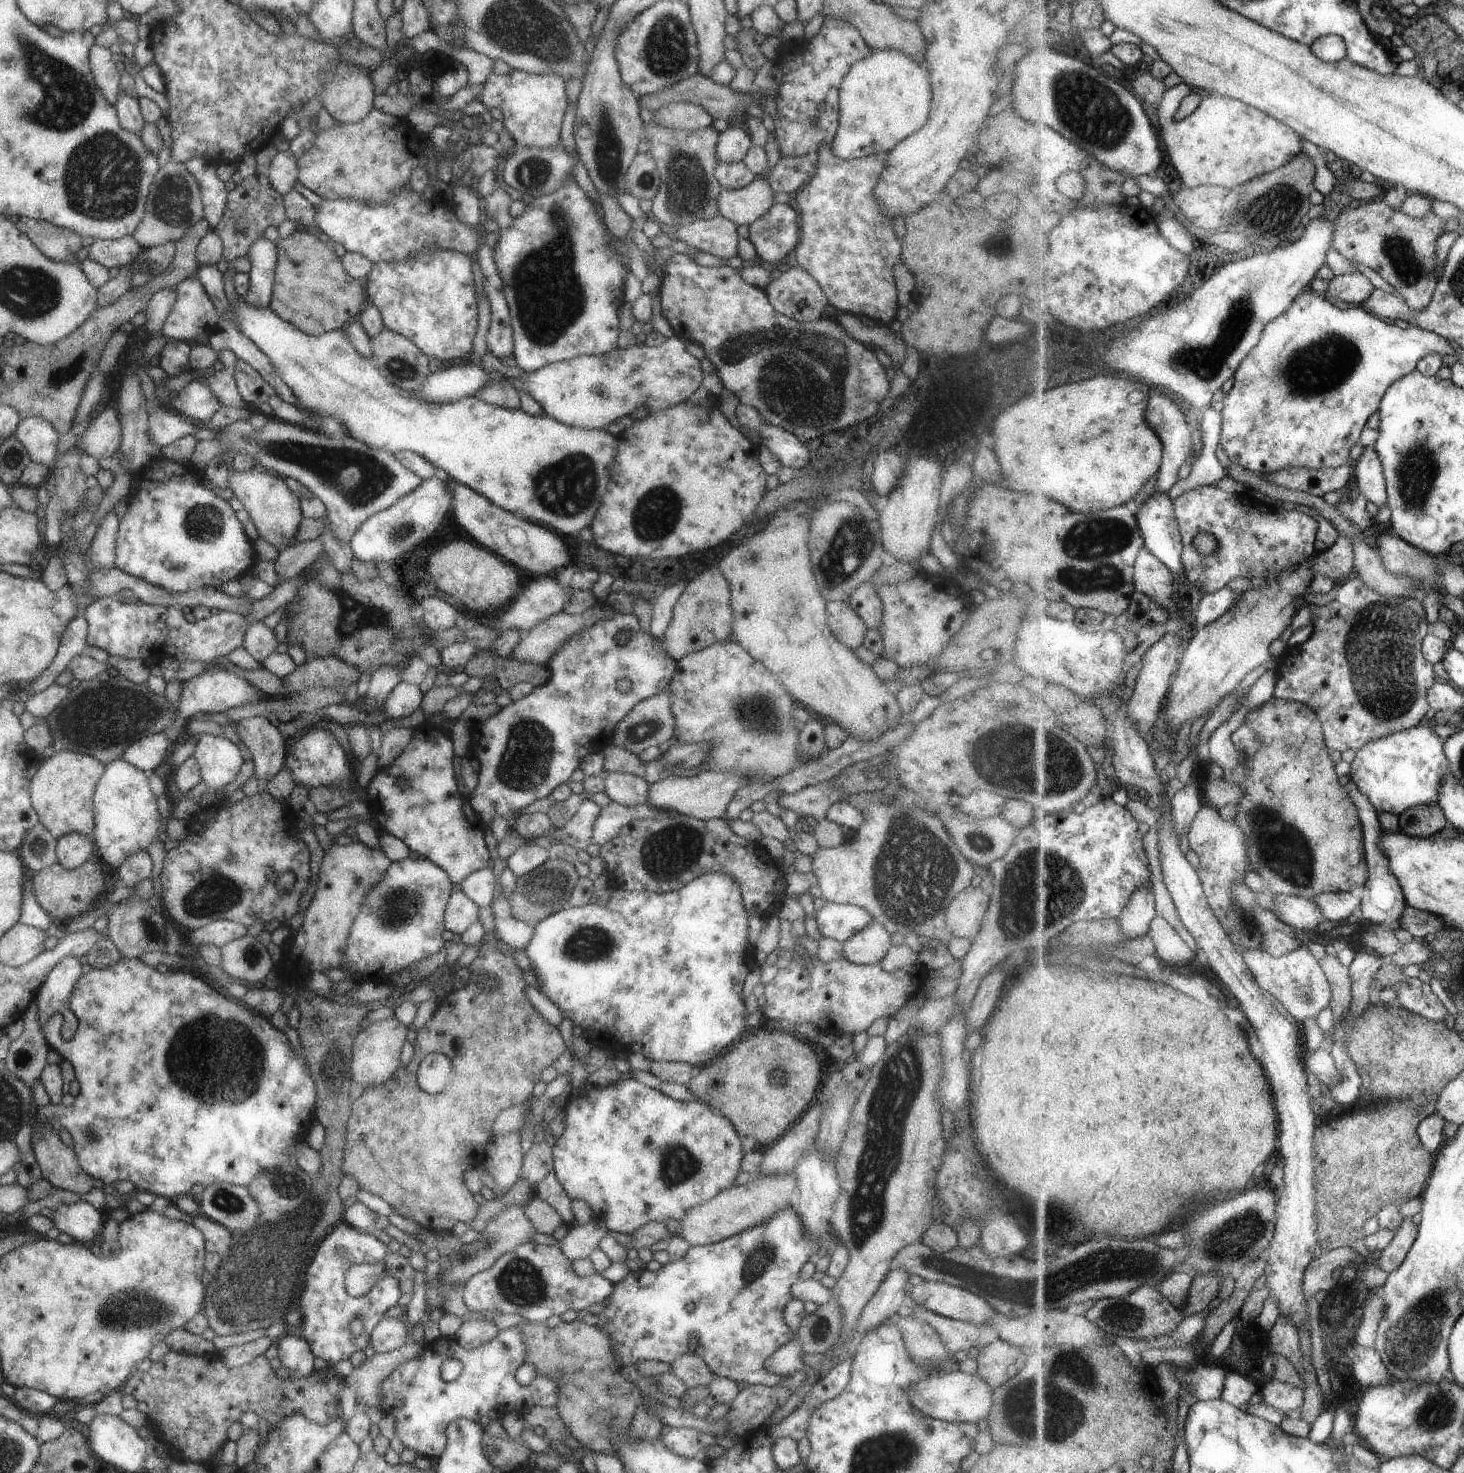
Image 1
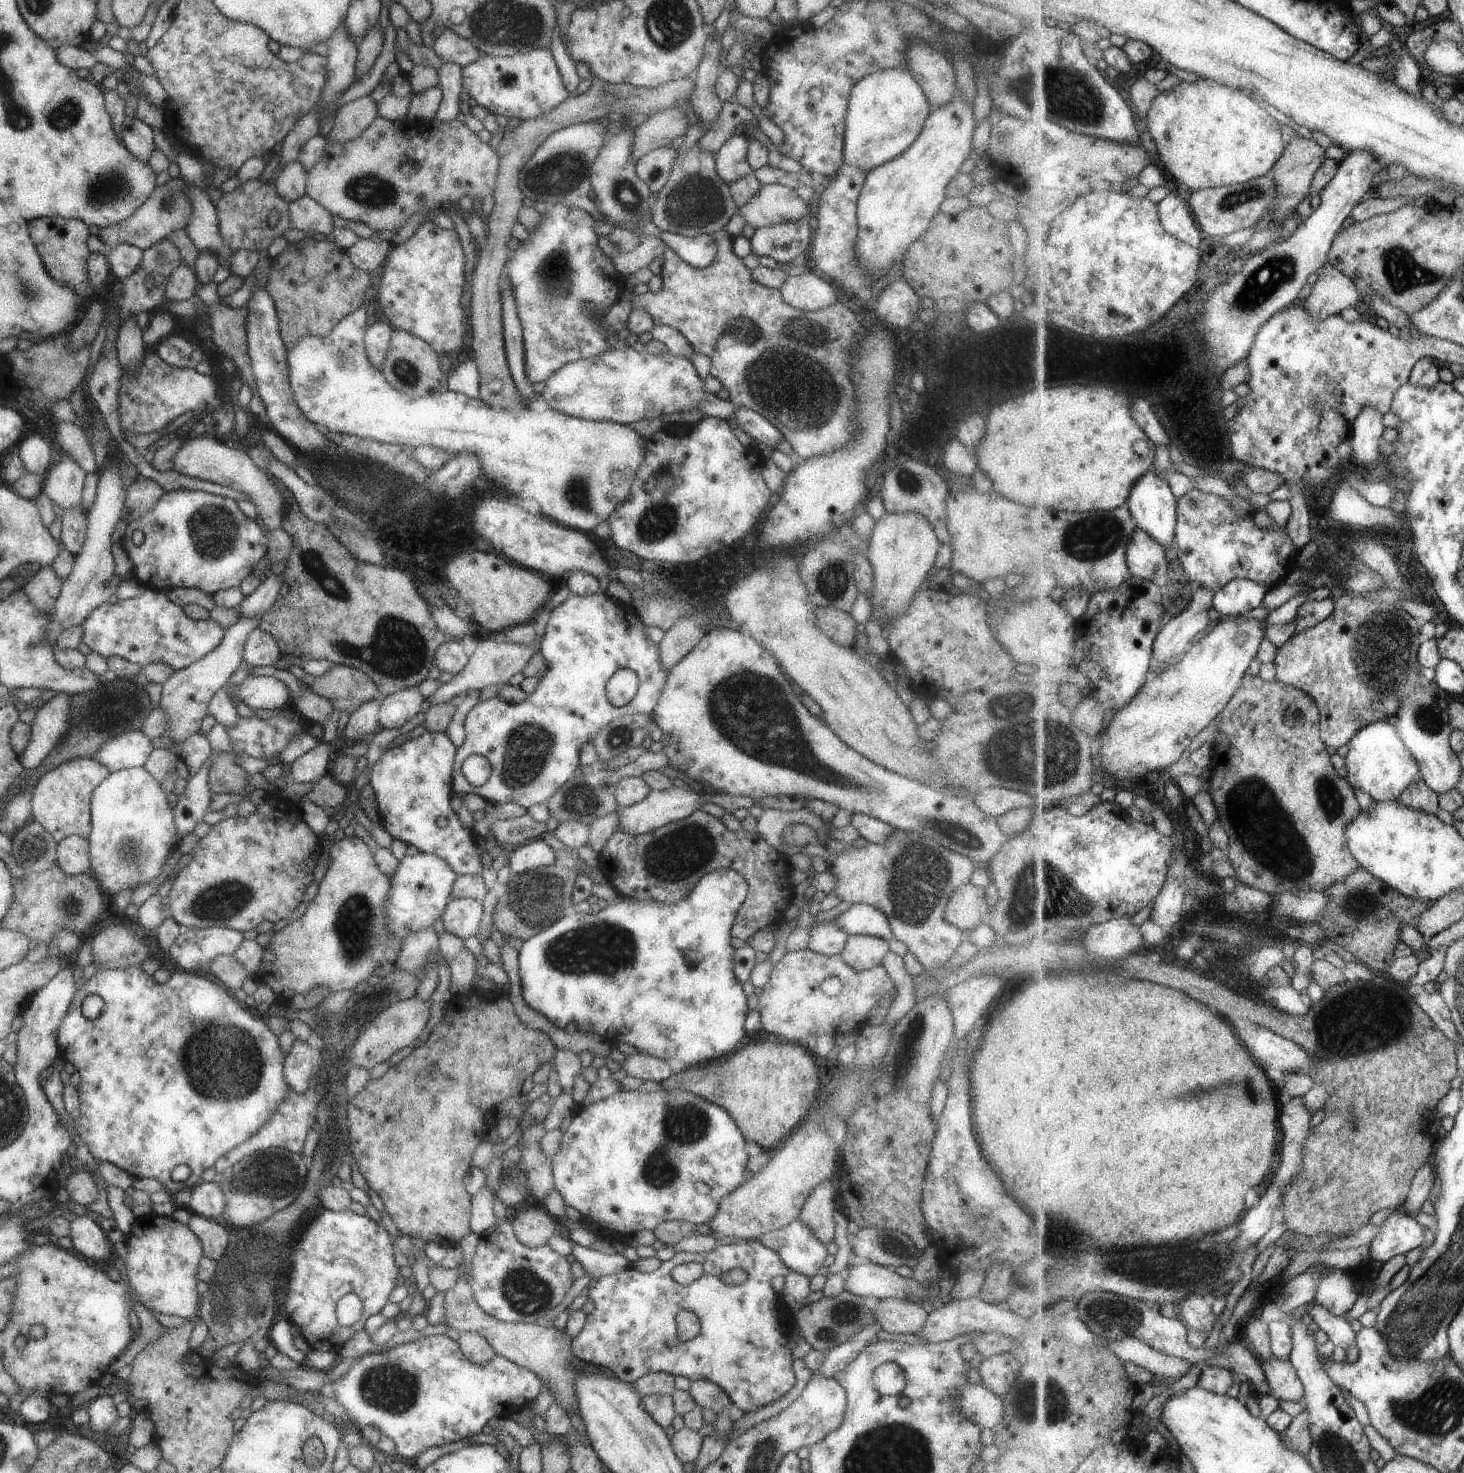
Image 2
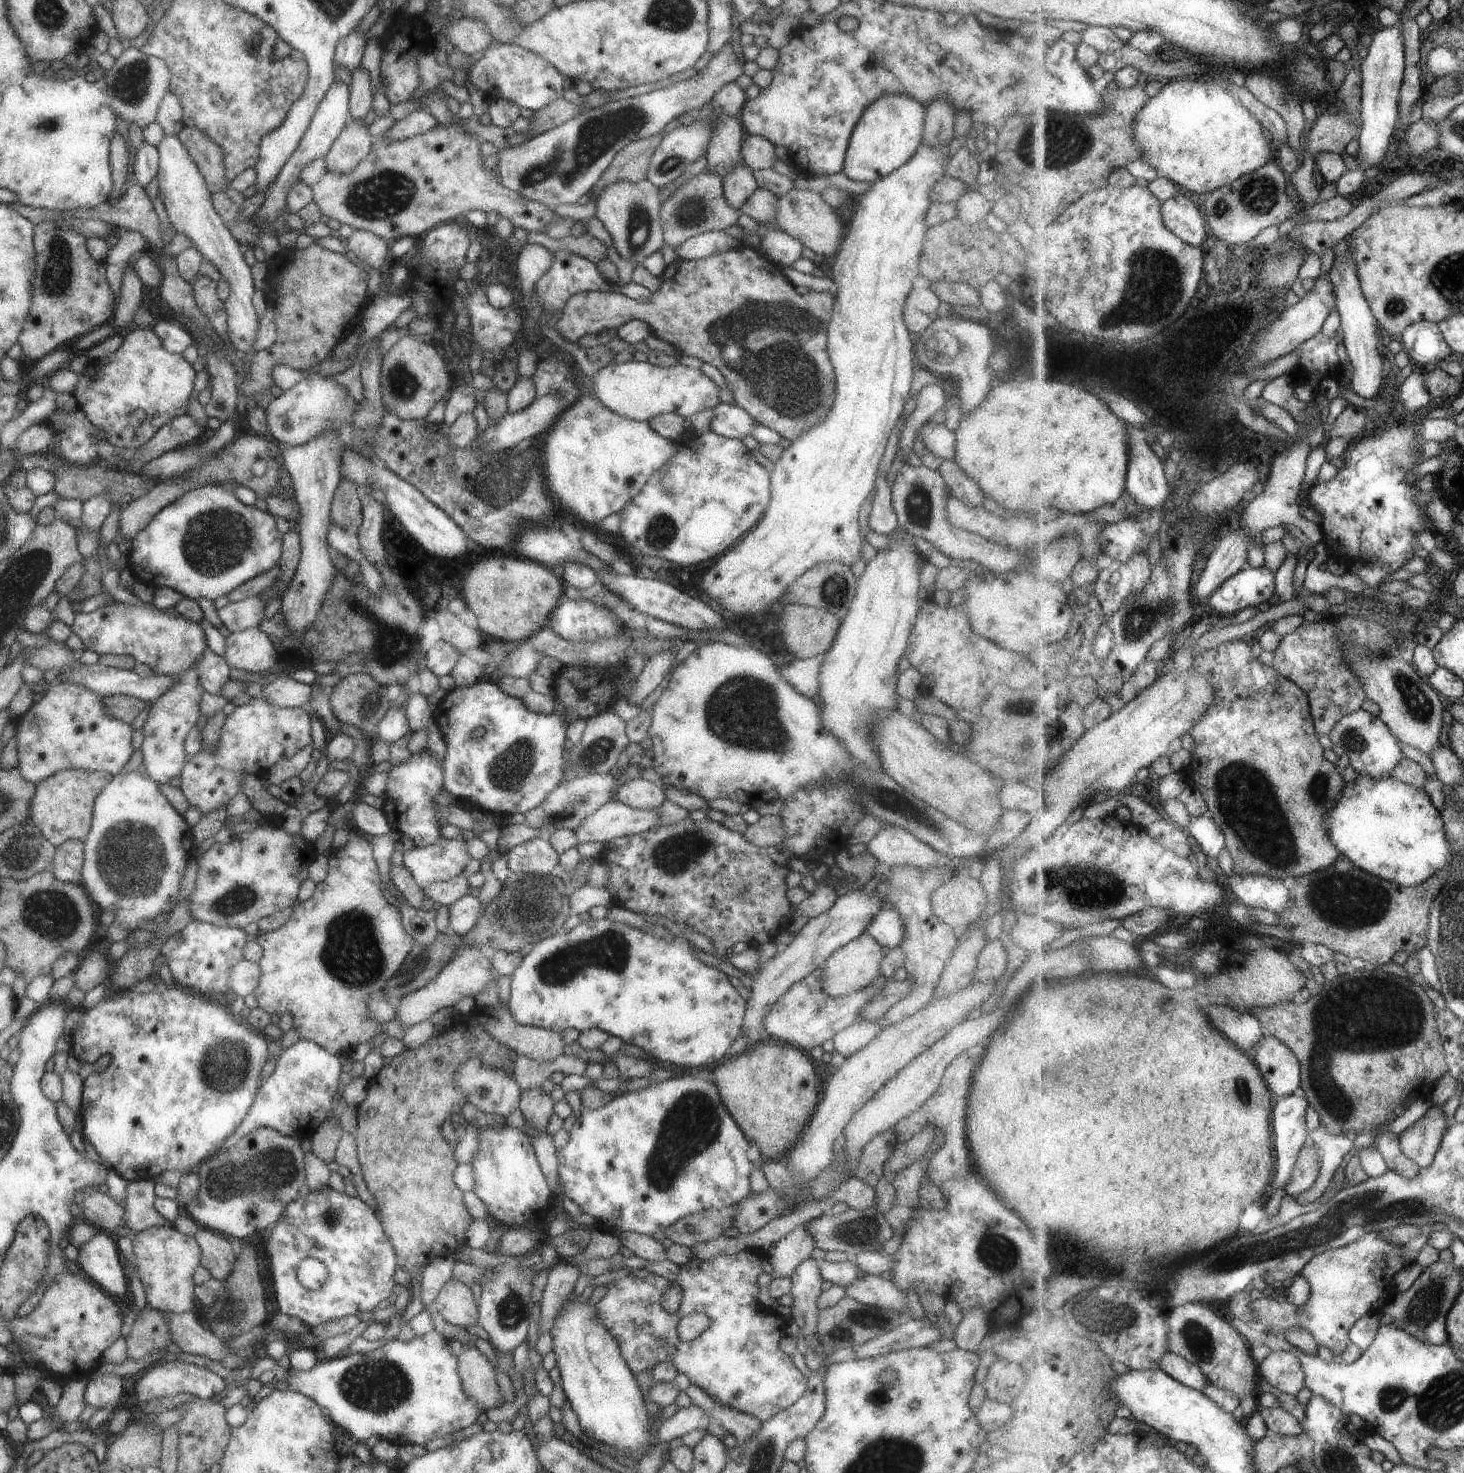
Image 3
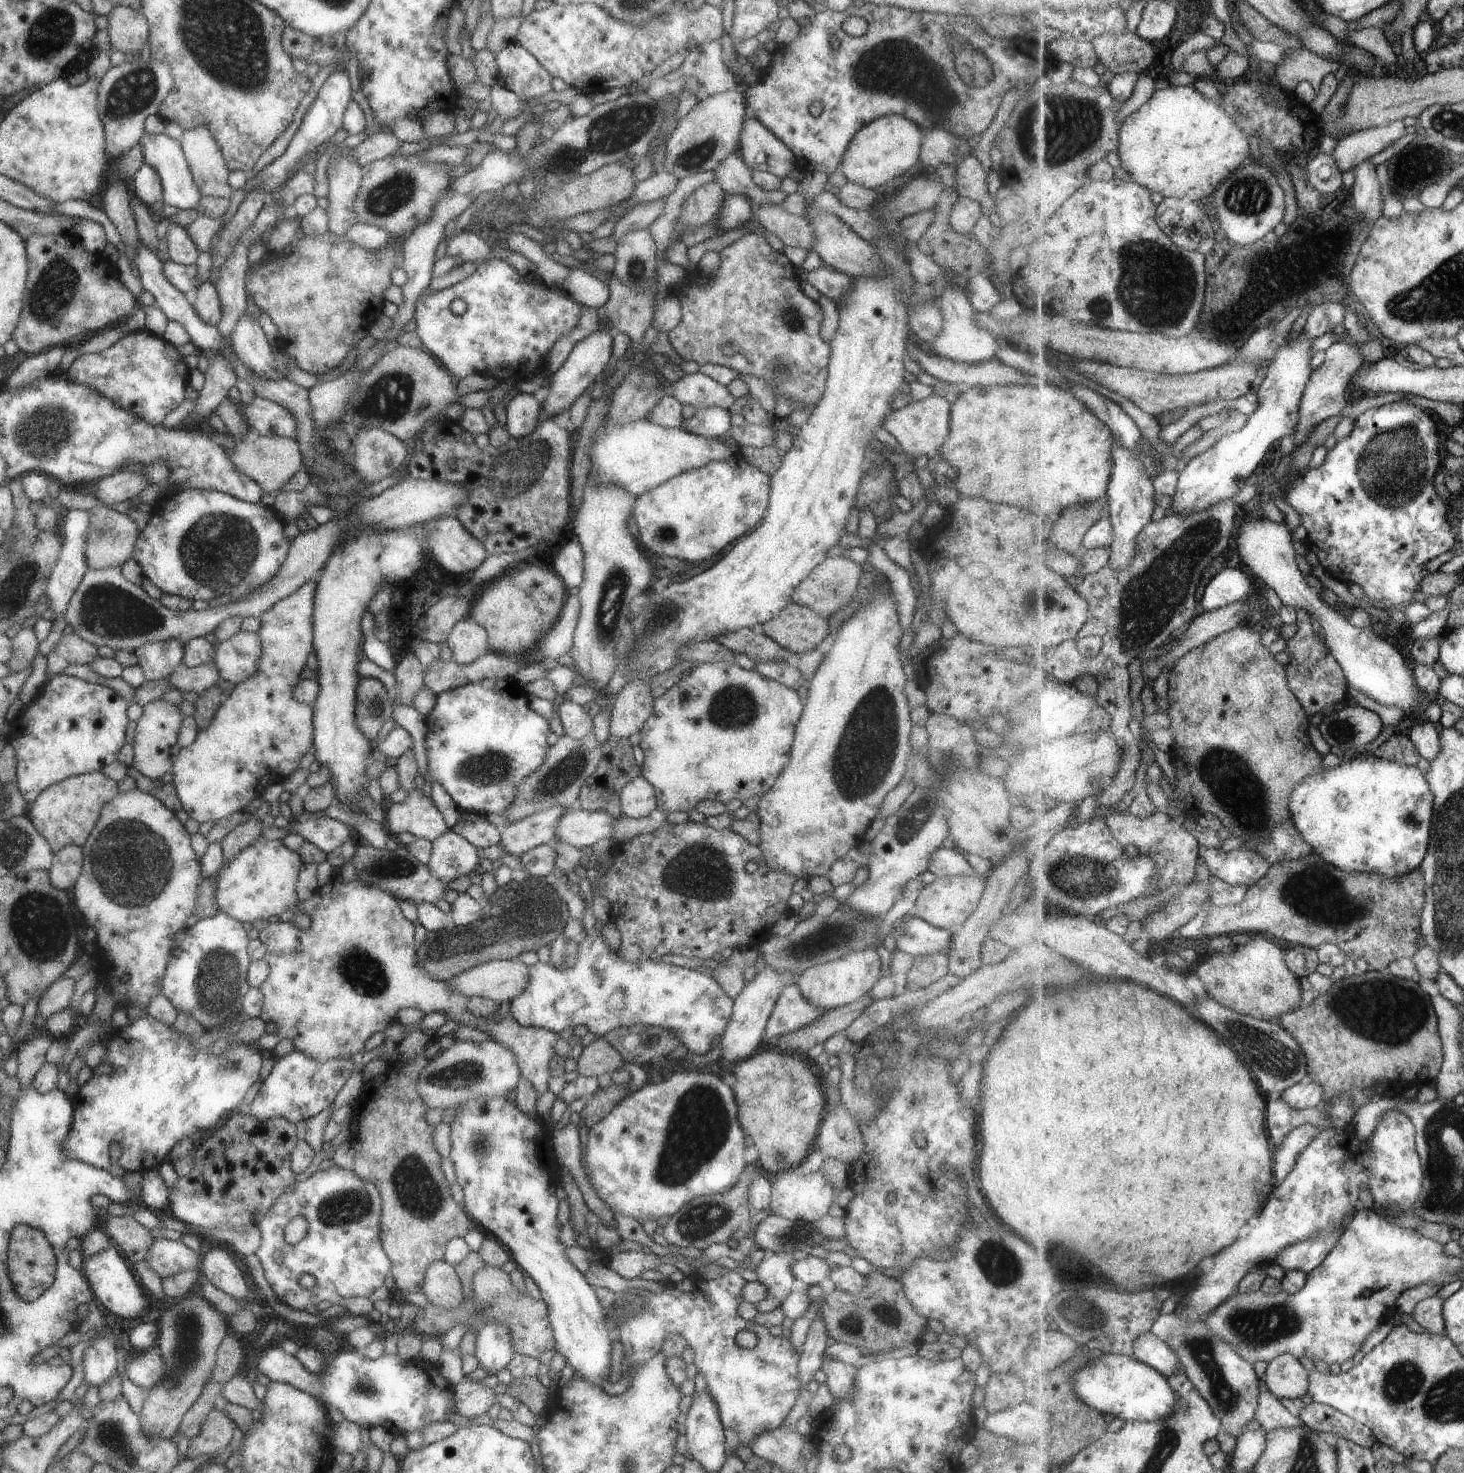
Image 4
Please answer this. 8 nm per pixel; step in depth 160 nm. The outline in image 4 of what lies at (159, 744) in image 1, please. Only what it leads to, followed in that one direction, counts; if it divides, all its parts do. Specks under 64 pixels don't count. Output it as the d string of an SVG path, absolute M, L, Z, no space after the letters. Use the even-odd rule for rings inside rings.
M63 673L45 680L36 697L25 704L15 720L8 722L7 742L14 748L16 760L15 786L29 805L34 798L49 785L69 778L99 771L104 764L113 762L116 754L124 744L127 716L125 709L129 702L125 701L111 688L96 685L77 677Z

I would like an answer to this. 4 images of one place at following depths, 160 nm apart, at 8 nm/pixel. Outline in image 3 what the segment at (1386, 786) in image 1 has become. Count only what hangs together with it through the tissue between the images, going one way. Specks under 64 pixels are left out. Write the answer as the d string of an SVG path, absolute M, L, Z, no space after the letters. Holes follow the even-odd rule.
M1362 709L1344 716L1336 724L1336 728L1332 730L1329 738L1341 742L1349 756L1350 765L1360 775L1370 774L1374 777L1393 775L1396 766L1400 765L1400 762L1405 758L1401 746L1399 746L1399 740L1386 725L1384 719L1379 715L1373 716Z

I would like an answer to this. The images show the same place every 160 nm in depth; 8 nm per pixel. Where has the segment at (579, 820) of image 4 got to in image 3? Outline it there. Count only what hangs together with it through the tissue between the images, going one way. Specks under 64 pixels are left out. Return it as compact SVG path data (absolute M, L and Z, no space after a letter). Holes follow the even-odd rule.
M608 800L591 811L585 819L574 828L575 839L579 844L591 841L592 843L606 844L612 838L623 835L634 835L659 823L658 811L656 809L636 809L628 807L615 800Z

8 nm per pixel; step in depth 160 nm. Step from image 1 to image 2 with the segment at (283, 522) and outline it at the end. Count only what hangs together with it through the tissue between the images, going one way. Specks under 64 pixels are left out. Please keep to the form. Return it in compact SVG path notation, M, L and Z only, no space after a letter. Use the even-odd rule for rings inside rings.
M192 435L191 438L185 439L173 455L171 470L248 494L251 497L251 502L255 505L256 514L259 515L257 518L259 517L263 526L267 530L279 528L288 501L284 500L285 496L282 491L277 489L266 475L269 472L254 465L251 459L247 457L246 451L238 445L229 448L223 441L213 437L205 438L202 435Z

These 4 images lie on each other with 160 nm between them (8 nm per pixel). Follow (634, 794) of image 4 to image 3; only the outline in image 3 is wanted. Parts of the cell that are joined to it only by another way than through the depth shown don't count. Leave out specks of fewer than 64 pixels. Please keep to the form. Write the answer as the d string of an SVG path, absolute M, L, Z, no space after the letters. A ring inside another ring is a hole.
M631 779L617 788L613 800L636 809L656 809L664 800L661 785L645 779Z

